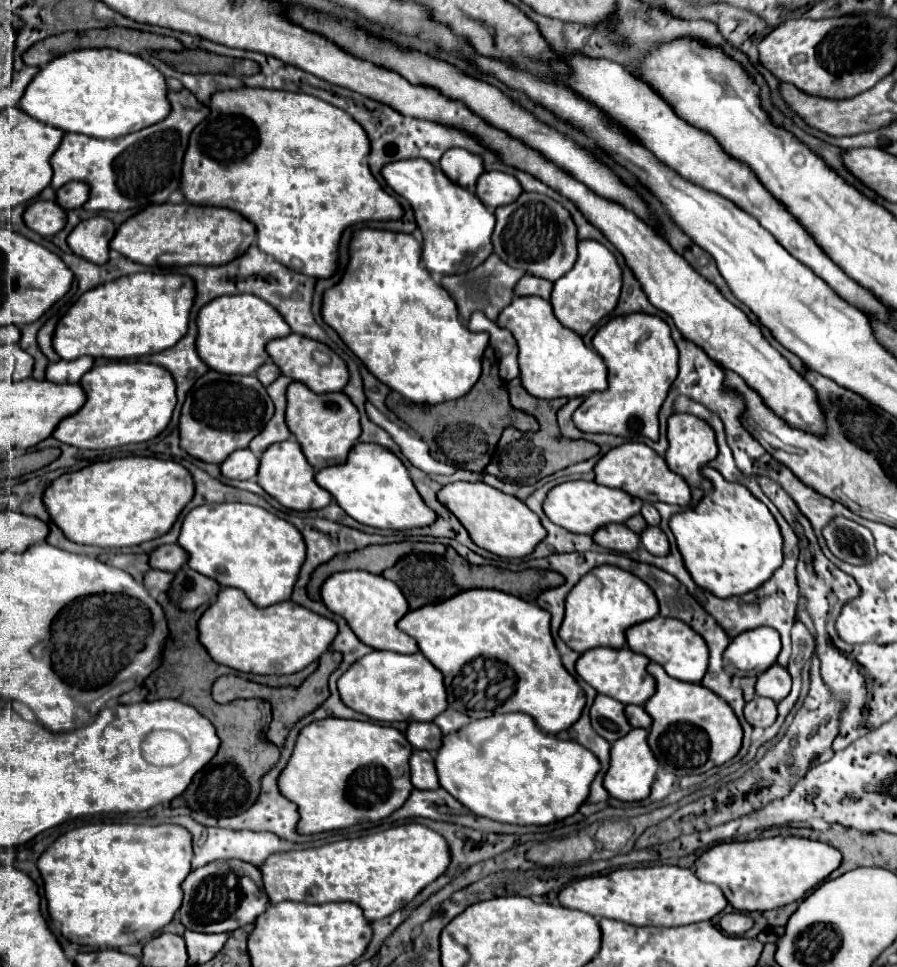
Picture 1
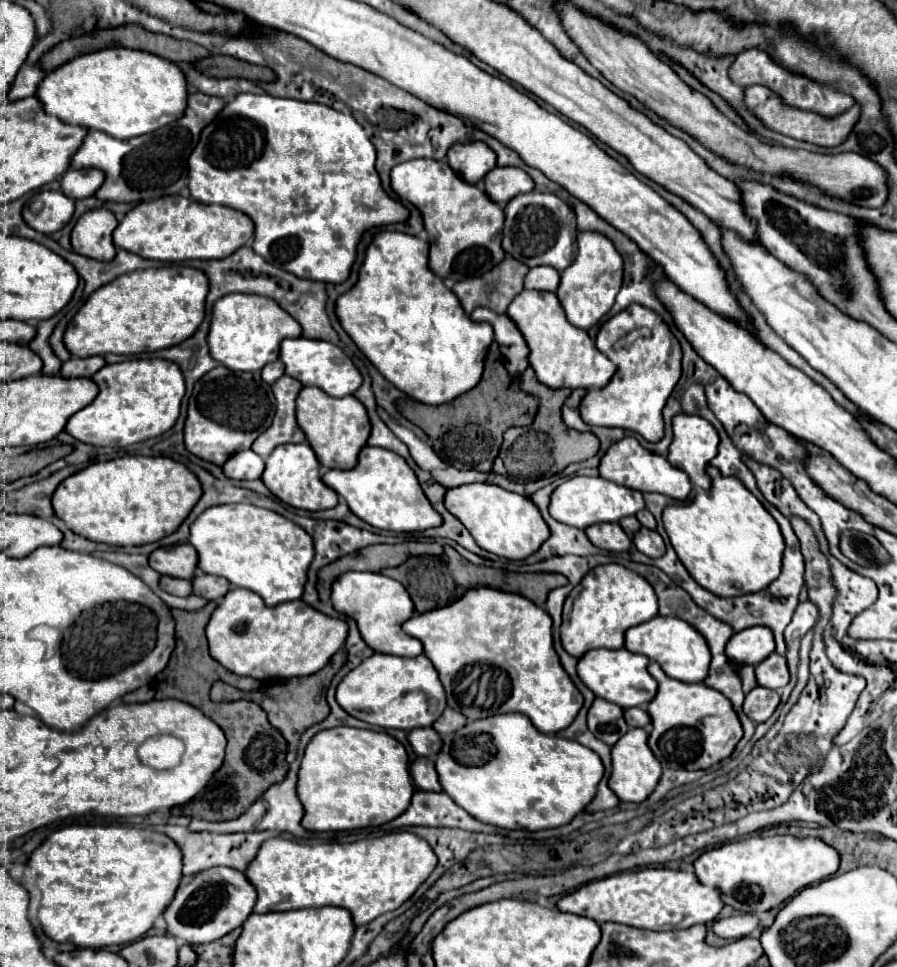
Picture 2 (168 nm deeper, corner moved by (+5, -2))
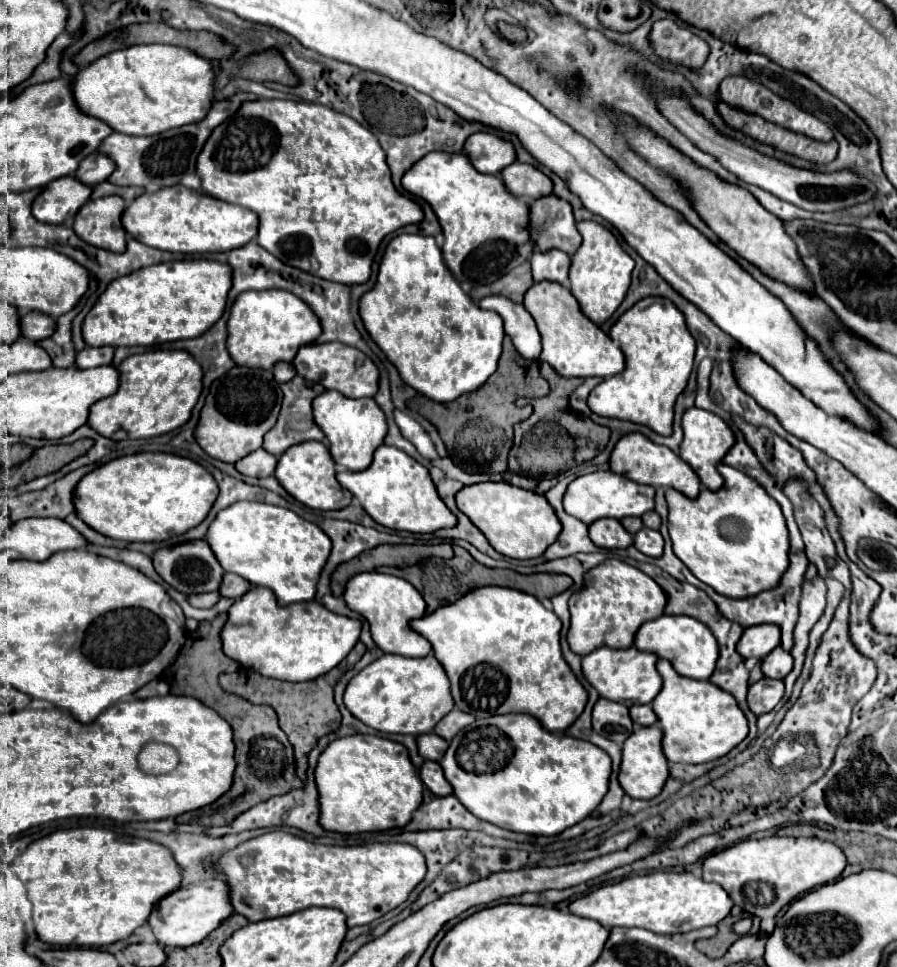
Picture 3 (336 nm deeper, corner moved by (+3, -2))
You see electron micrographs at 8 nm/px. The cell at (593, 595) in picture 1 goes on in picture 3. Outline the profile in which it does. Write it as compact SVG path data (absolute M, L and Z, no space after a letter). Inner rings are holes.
M607 559L593 567L585 575L583 589L571 603L571 629L567 633L567 643L573 653L587 655L597 647L625 649L633 645L637 629L651 619L663 615L667 597L663 589L637 567L623 563L619 559Z

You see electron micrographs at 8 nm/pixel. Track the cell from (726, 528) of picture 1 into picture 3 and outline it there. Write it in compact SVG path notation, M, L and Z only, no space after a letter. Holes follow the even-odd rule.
M719 465L717 467L719 473L723 475L725 483L719 491L711 491L711 489L701 489L701 493L691 499L687 495L683 495L681 491L675 489L665 489L665 497L667 497L667 505L669 505L669 535L673 541L673 551L675 555L687 565L687 569L705 585L713 587L717 593L725 595L725 597L753 597L765 589L773 589L783 573L789 567L789 531L787 531L787 523L781 511L781 505L771 499L767 495L767 491L749 475L729 467L729 465ZM721 519L737 519L737 523L743 525L743 541L733 539L733 537L723 537L719 533L719 521Z

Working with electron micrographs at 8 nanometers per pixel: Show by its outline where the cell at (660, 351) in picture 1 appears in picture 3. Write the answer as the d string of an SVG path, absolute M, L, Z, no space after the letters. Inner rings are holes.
M643 297L619 317L609 335L623 349L627 367L591 391L591 411L603 417L647 425L659 435L671 435L673 405L689 381L695 359L695 339L685 325L685 317L669 299Z

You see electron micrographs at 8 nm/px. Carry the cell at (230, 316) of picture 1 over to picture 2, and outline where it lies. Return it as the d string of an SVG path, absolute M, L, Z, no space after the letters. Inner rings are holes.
M231 293L221 297L213 303L211 311L211 325L209 325L209 351L217 363L223 367L233 367L233 371L261 371L267 363L279 357L279 343L287 337L299 337L301 325L293 321L293 317L283 311L273 299L261 295L247 295L247 293Z

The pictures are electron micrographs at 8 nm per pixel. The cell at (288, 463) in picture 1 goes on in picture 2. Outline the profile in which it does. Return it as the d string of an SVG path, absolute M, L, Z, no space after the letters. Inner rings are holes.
M297 443L297 445L281 445L277 447L269 459L265 461L265 471L261 475L261 481L265 487L283 503L297 507L297 509L307 509L307 511L321 511L321 509L331 509L337 505L337 493L323 485L319 477L319 461L313 453L313 449L307 443Z

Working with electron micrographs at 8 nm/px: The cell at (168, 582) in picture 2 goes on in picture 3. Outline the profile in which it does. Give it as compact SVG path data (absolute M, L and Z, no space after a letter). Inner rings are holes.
M201 593L201 595L191 595L189 603L193 607L199 607L199 609L211 609L217 605L219 599L221 599L219 593Z

